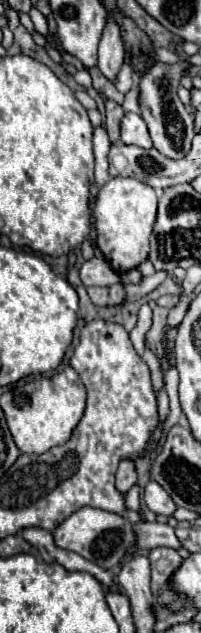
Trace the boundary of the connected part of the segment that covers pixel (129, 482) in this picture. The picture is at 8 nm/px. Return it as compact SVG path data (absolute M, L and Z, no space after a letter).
M122 460L120 468L118 468L118 474L116 474L116 490L120 494L126 494L136 482L138 482L138 478L136 478L134 464L130 460Z

